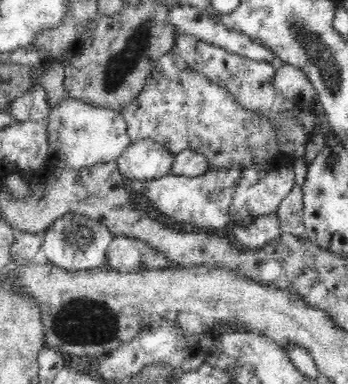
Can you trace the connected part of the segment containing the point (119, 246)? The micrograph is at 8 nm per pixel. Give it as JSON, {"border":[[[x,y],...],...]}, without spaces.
{"border":[[[118,236],[110,244],[108,250],[109,265],[111,271],[122,273],[138,273],[148,270],[186,270],[170,260],[160,249],[152,247],[148,241],[136,239],[135,237]]]}

